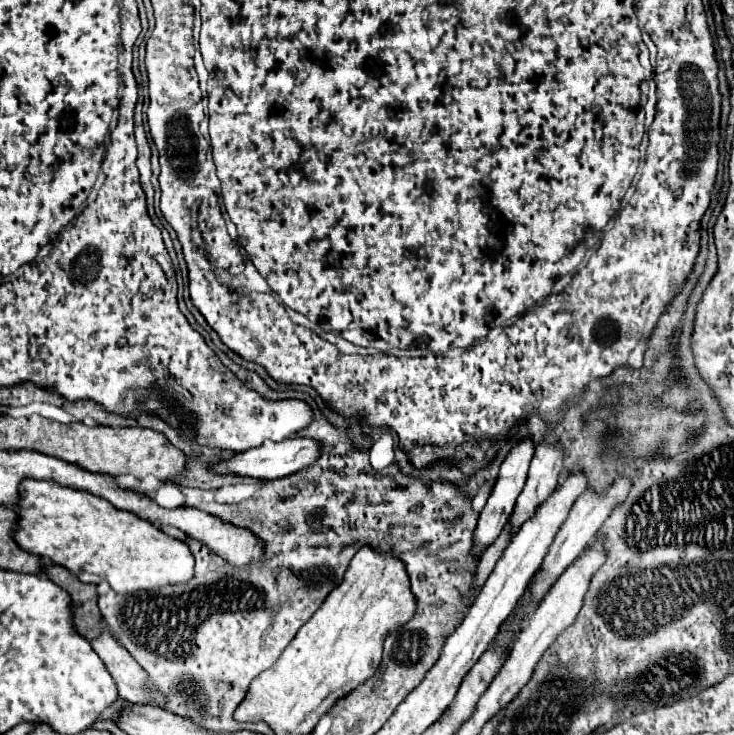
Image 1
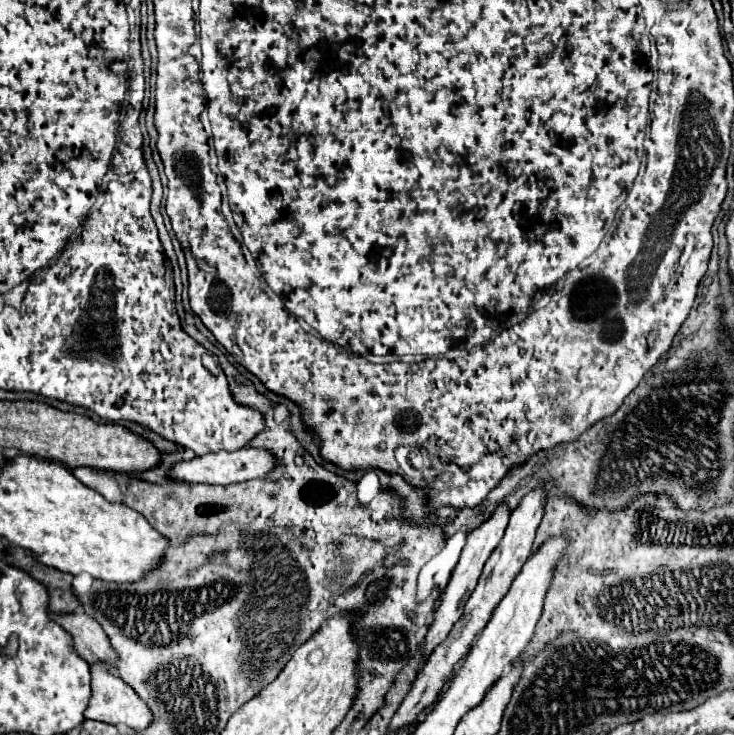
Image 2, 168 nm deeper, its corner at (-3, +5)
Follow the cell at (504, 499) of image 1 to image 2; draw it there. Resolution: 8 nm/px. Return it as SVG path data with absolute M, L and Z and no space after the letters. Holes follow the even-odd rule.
M504 502L498 504L498 508L494 510L494 514L488 518L488 522L482 522L482 526L474 528L470 534L468 534L468 542L460 554L460 560L456 564L456 568L452 570L452 576L450 576L450 582L442 594L442 604L440 608L434 612L434 620L430 622L428 626L428 634L426 634L426 642L424 642L424 648L426 648L426 654L430 654L440 642L444 642L444 638L448 636L448 632L452 630L452 626L460 620L462 616L462 610L464 610L464 604L466 600L470 598L470 594L474 592L476 584L478 584L478 578L480 578L480 572L484 568L484 562L488 560L488 556L492 554L492 550L498 546L498 542L502 540L502 534L508 526L508 518L510 518L510 506L506 506Z

